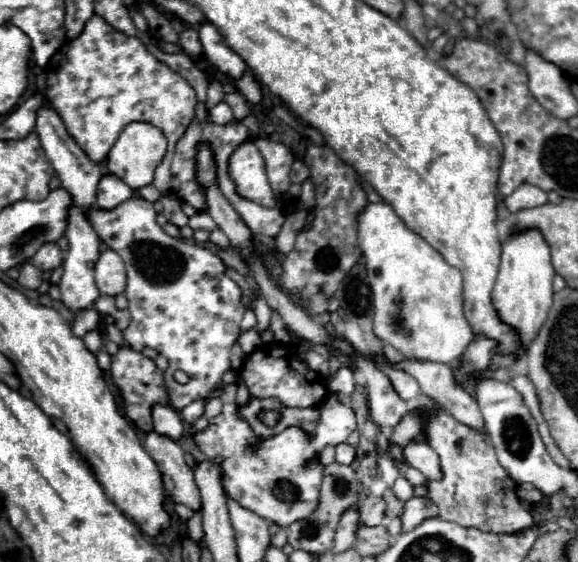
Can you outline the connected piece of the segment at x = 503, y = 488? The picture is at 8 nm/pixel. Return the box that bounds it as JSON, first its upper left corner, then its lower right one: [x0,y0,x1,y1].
[419,396,533,534]

